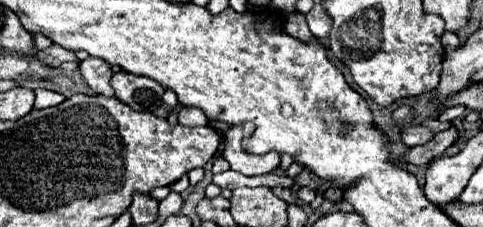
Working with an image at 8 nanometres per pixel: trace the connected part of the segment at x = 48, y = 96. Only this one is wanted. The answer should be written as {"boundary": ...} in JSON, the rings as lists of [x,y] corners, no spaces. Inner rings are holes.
{"boundary":[[[35,89],[35,109],[45,109],[45,107],[53,107],[65,101],[63,93],[57,91],[49,91],[49,89]]]}

